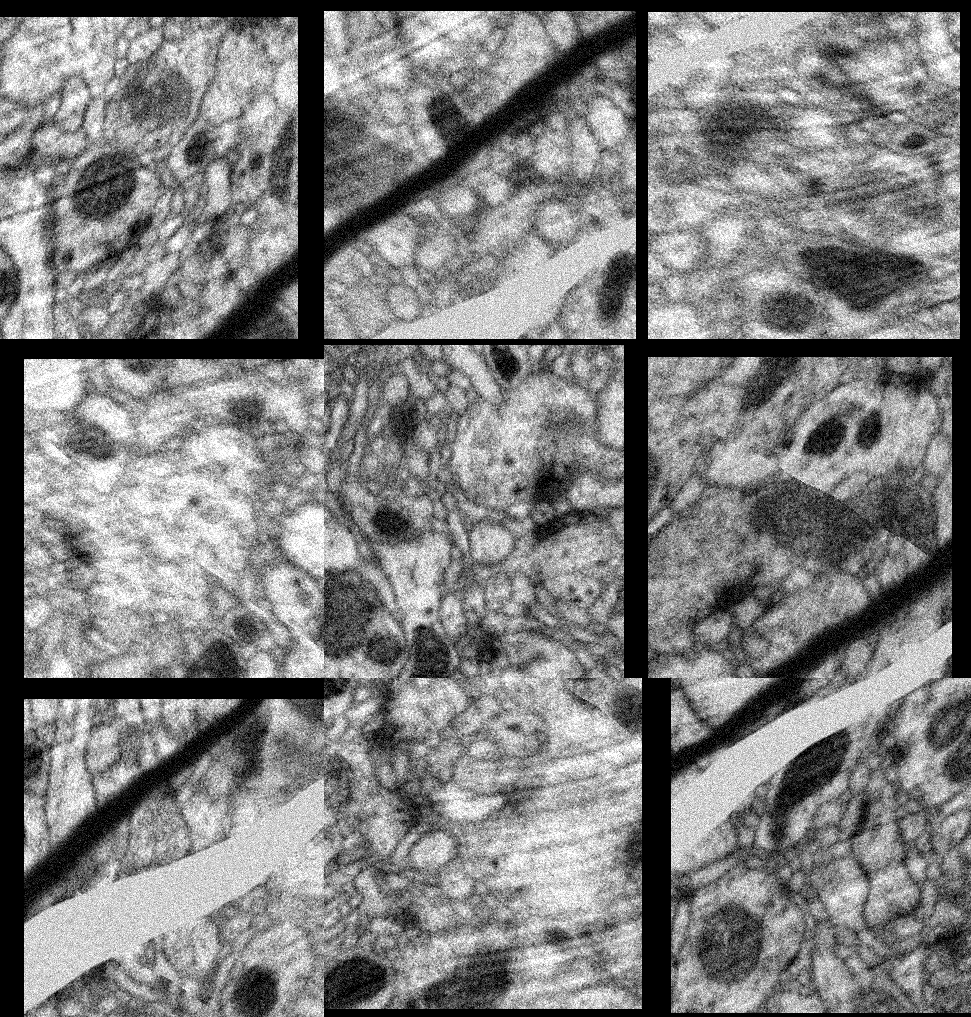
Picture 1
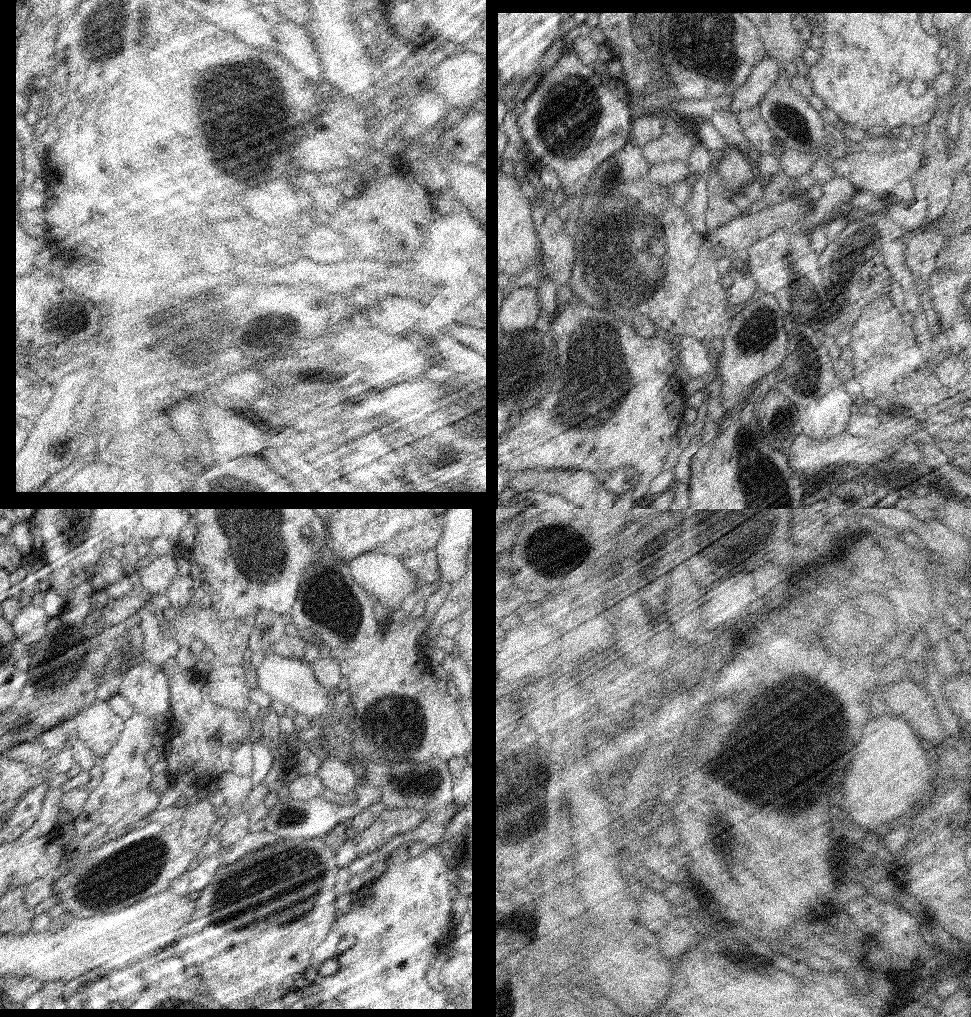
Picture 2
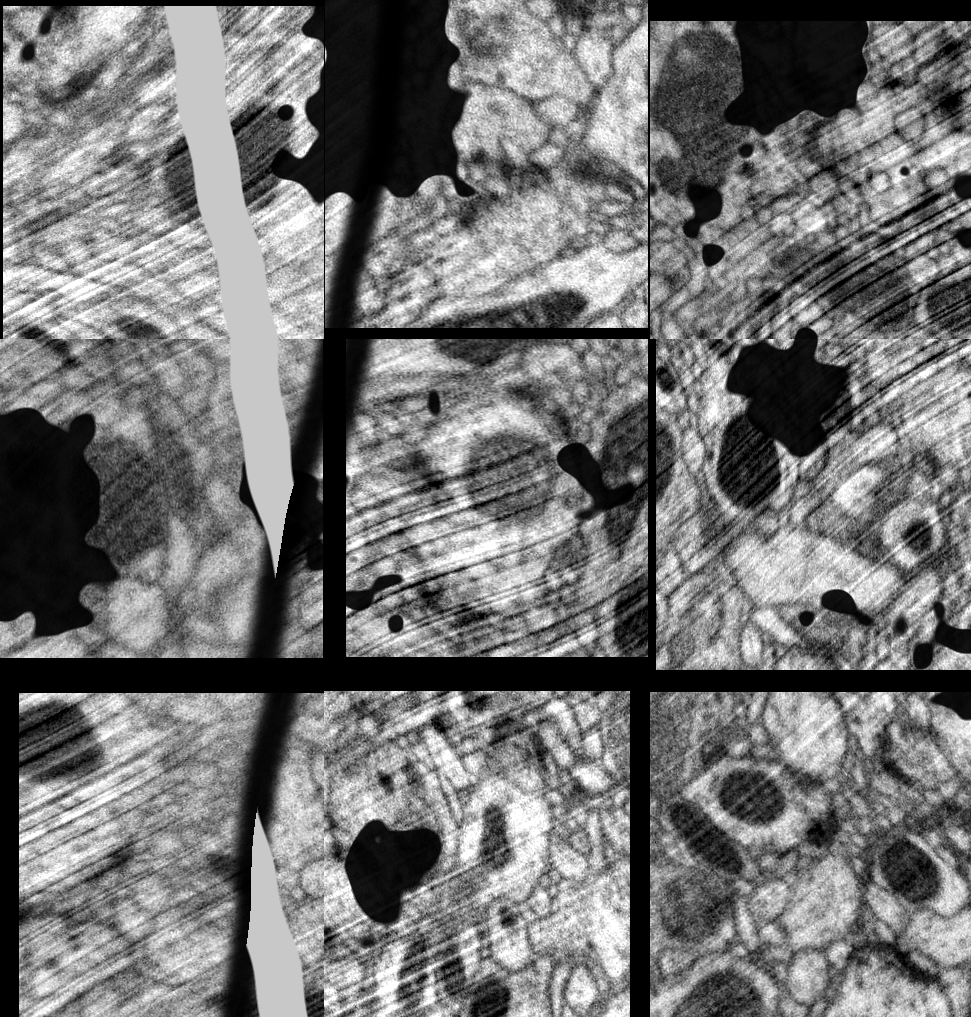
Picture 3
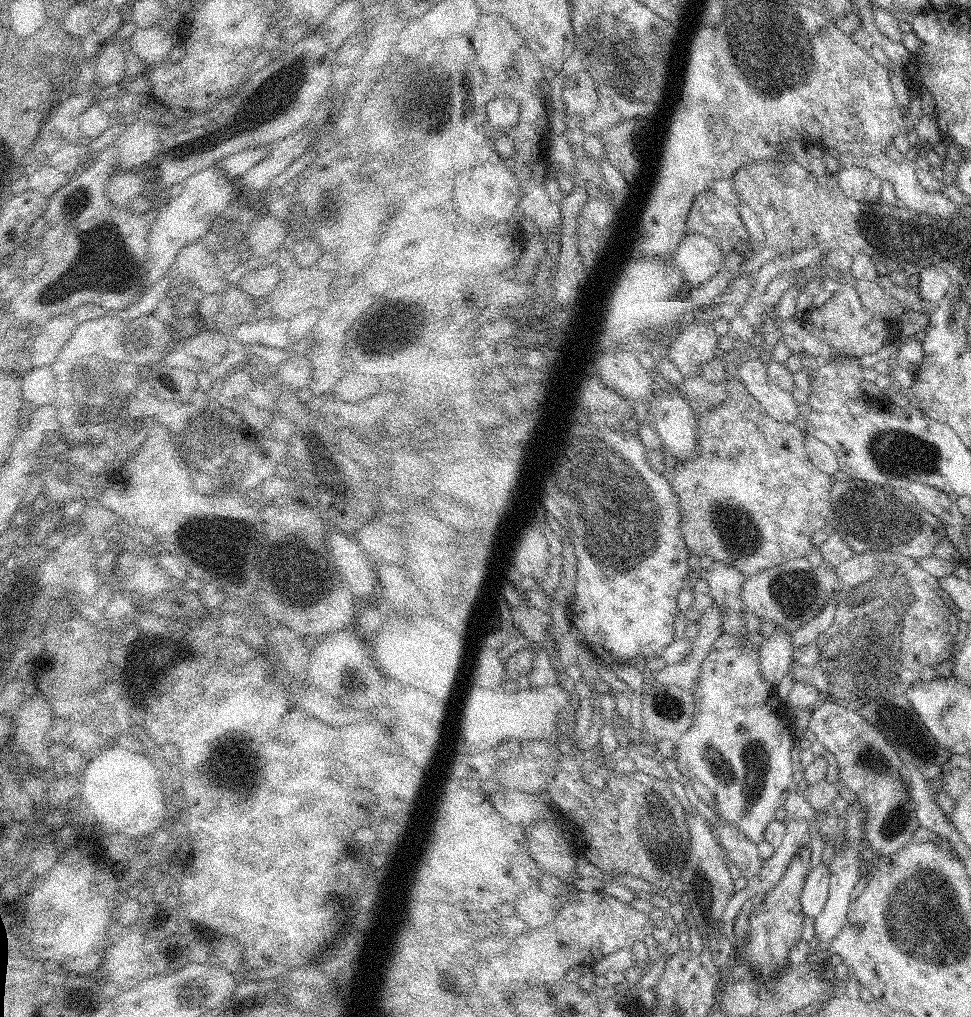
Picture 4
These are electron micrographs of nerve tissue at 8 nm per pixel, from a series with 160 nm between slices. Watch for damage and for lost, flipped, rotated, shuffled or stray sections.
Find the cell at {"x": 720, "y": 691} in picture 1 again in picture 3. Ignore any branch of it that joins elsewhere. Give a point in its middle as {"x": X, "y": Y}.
{"x": 808, "y": 728}

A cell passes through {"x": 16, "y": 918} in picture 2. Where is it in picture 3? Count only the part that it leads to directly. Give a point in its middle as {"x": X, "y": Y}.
{"x": 844, "y": 454}

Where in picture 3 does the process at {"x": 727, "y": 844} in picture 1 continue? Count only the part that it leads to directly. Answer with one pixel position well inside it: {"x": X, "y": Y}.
{"x": 827, "y": 902}

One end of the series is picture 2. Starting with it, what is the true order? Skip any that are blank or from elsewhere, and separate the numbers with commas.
2, 3, 4, 1

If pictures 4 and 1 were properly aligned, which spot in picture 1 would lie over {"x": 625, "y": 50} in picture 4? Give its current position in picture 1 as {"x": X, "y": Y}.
{"x": 152, "y": 105}

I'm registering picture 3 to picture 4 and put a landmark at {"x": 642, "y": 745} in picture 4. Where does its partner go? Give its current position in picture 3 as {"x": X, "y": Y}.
{"x": 412, "y": 716}

